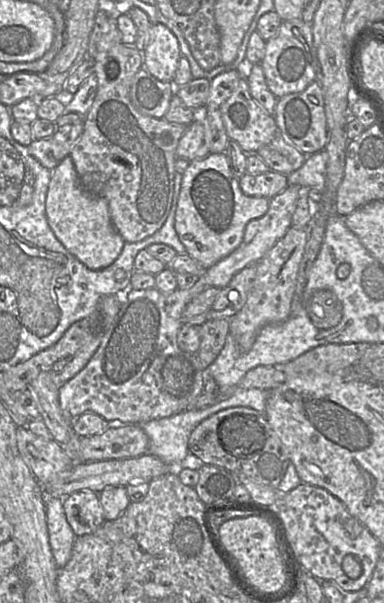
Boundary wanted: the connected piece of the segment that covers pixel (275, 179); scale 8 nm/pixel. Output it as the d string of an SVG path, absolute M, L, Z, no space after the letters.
M269 171L258 175L248 173L238 179L242 192L251 197L273 198L283 192L287 186L287 175Z

